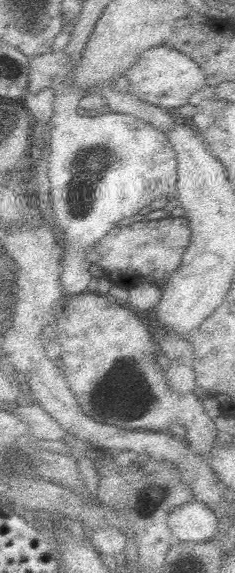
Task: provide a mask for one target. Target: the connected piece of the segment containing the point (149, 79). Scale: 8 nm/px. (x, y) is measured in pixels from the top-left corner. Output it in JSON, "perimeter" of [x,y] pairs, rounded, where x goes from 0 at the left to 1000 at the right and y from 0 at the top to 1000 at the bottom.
{"perimeter":[[[672,80],[621,89],[583,110],[532,126],[553,154],[587,173],[630,180],[740,190],[770,183],[809,180],[809,169],[877,145],[877,129],[804,98],[774,94],[711,80]]]}

